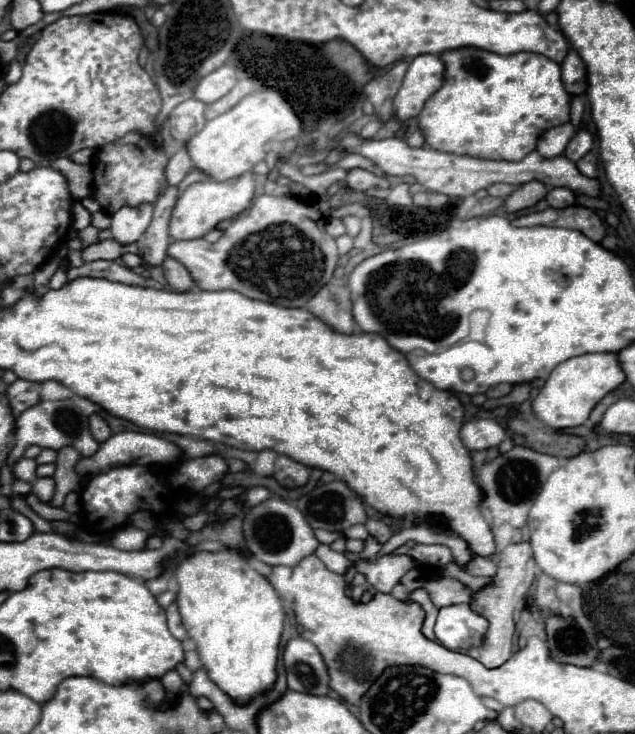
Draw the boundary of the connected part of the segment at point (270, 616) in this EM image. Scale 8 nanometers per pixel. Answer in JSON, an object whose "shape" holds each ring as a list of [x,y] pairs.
{"shape":[[[236,550],[226,552],[194,552],[176,568],[178,590],[178,610],[188,636],[196,642],[198,656],[210,676],[210,680],[228,694],[238,706],[248,706],[252,698],[270,690],[278,678],[278,652],[280,638],[284,630],[284,610],[278,592],[272,584],[254,572],[250,564]]]}

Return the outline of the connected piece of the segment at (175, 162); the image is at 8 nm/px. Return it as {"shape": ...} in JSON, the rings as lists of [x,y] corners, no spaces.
{"shape":[[[182,146],[182,148],[170,158],[170,162],[168,162],[168,166],[166,166],[166,180],[168,180],[168,184],[172,184],[172,186],[180,184],[182,178],[184,178],[190,170],[192,170],[192,160],[190,160],[190,156],[188,156],[188,152],[186,152],[186,146]]]}

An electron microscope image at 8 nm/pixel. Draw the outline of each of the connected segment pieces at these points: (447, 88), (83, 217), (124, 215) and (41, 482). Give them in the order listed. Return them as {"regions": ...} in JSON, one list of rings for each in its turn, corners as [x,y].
{"regions":[[[[460,48],[444,52],[442,60],[446,64],[444,86],[430,96],[418,116],[418,126],[426,136],[426,144],[434,150],[478,156],[484,160],[522,160],[536,148],[536,140],[542,132],[570,120],[570,94],[564,90],[560,64],[546,56],[532,52],[500,56],[478,48]]],[[[76,202],[74,204],[74,228],[76,230],[84,230],[86,226],[90,226],[90,220],[92,220],[90,212],[80,202]]],[[[142,204],[138,208],[120,208],[116,214],[112,214],[112,234],[114,240],[120,244],[132,244],[142,238],[148,224],[152,220],[152,204]]],[[[38,478],[32,488],[34,488],[34,494],[44,498],[42,502],[50,502],[52,496],[54,496],[54,482],[52,482],[52,478]]]]}

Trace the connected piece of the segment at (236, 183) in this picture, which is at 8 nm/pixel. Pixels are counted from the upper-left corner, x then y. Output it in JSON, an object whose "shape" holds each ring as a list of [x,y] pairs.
{"shape":[[[246,172],[246,174],[242,174],[234,180],[226,180],[226,182],[204,180],[204,182],[196,182],[192,186],[188,186],[180,194],[178,204],[174,206],[172,220],[170,220],[170,238],[172,240],[202,238],[210,230],[214,230],[222,220],[230,220],[230,218],[242,214],[250,206],[254,192],[256,192],[256,182],[254,182],[252,172]]]}

